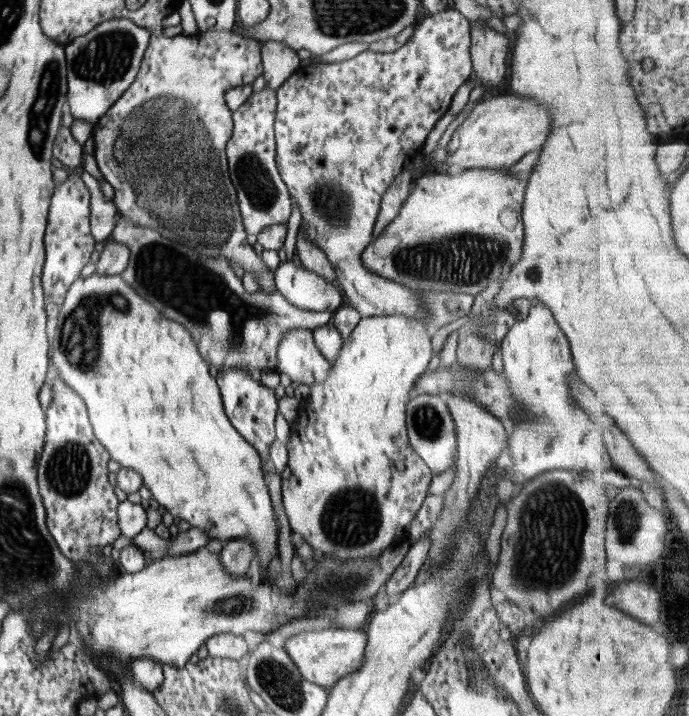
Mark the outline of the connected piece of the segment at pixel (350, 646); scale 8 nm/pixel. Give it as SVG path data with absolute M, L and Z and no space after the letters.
M328 625L324 630L304 630L290 636L286 639L284 648L288 656L296 663L296 668L304 679L329 690L336 681L347 674L356 672L362 666L366 644L366 632L360 632L360 629L341 629Z

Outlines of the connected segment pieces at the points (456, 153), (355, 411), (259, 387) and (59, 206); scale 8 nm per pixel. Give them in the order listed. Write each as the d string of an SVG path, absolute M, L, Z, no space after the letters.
M504 94L489 101L480 100L454 130L443 163L451 167L450 173L470 168L508 169L528 152L542 150L548 133L548 112L532 98Z
M404 315L362 317L352 333L343 340L339 357L331 362L332 367L330 367L327 378L323 382L311 385L310 396L302 404L298 419L291 424L290 439L287 443L288 465L280 473L282 500L291 530L301 534L303 540L312 546L316 554L325 553L328 556L334 556L340 562L346 562L352 558L378 558L382 554L382 550L386 550L388 546L406 537L412 519L429 494L428 488L433 476L432 471L411 448L405 423L406 404L411 399L410 390L427 372L428 364L432 358L431 338L426 332L424 323L408 319Z
M227 370L218 373L219 387L226 416L232 426L247 440L247 442L261 455L269 453L270 446L276 439L274 420L278 414L278 397L275 390L267 388L260 381L252 379L247 370Z
M68 170L68 179L56 183L55 186L50 199L48 223L46 223L46 231L44 231L46 260L44 261L41 283L44 296L50 296L51 302L62 306L62 301L64 301L70 285L78 279L84 265L90 262L96 240L90 230L91 194L79 173Z

